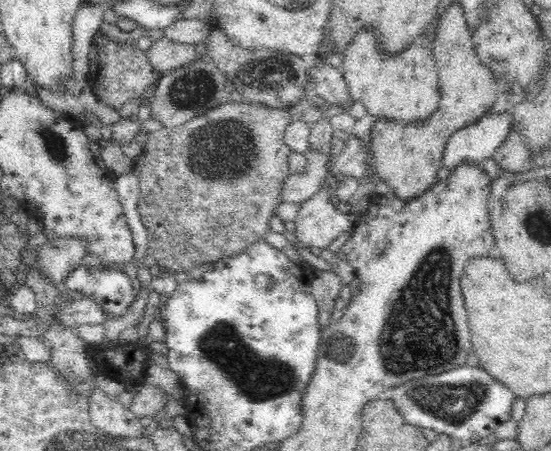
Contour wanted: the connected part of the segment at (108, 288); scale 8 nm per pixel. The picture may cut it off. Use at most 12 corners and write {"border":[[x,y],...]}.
{"border":[[80,265],[64,284],[101,304],[107,319],[136,301],[117,267]]}

